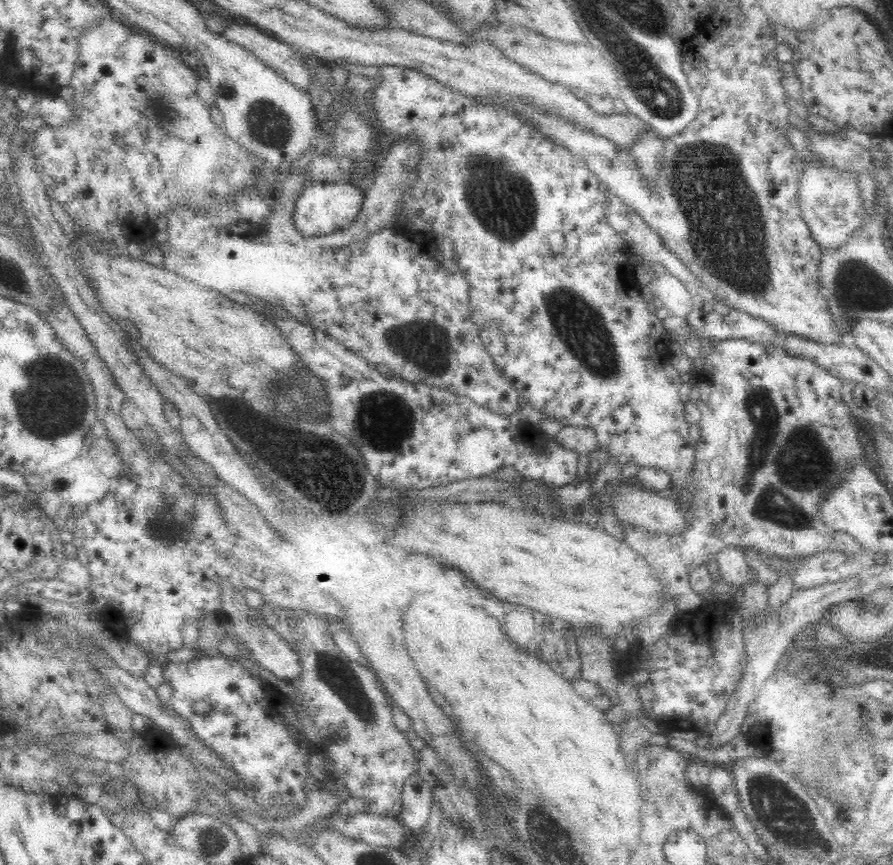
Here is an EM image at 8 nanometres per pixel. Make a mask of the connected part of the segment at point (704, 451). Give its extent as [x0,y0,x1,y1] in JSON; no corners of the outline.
[690,339,871,553]

